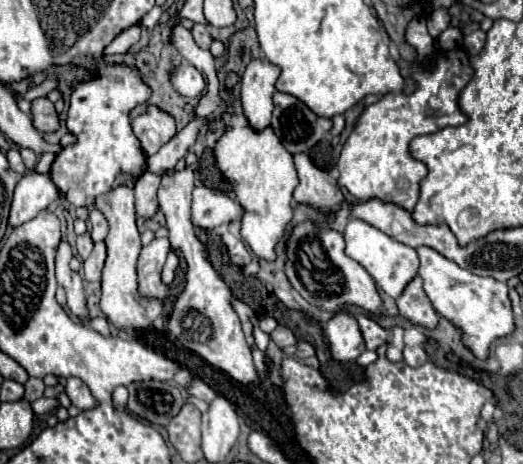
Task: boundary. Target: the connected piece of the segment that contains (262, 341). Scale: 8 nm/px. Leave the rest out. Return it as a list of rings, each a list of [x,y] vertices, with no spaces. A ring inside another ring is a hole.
[[[253,315],[251,317],[251,325],[253,325],[253,337],[255,337],[255,345],[265,351],[267,349],[267,343],[269,343],[269,335],[265,335],[261,329],[259,329],[259,319]]]

